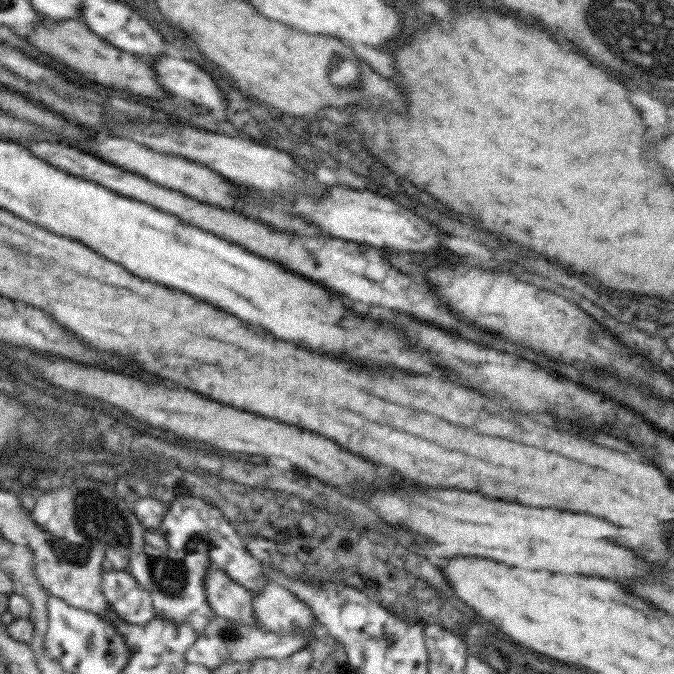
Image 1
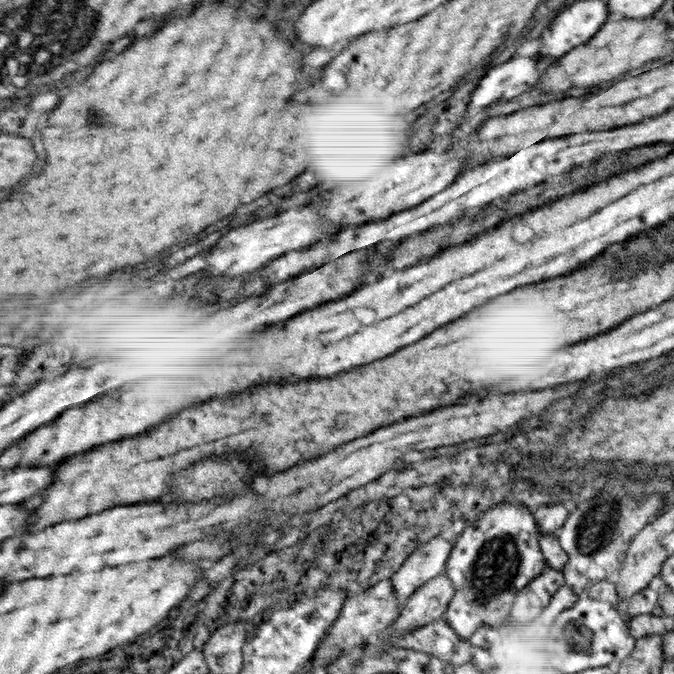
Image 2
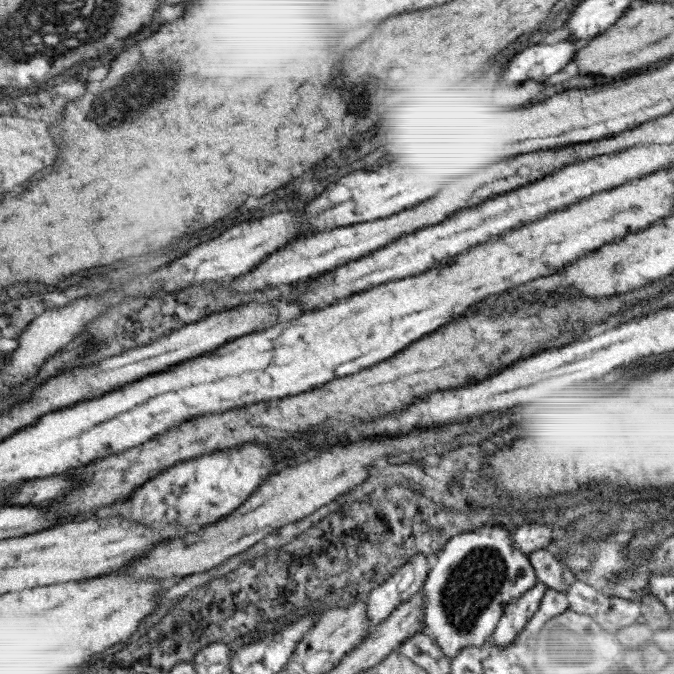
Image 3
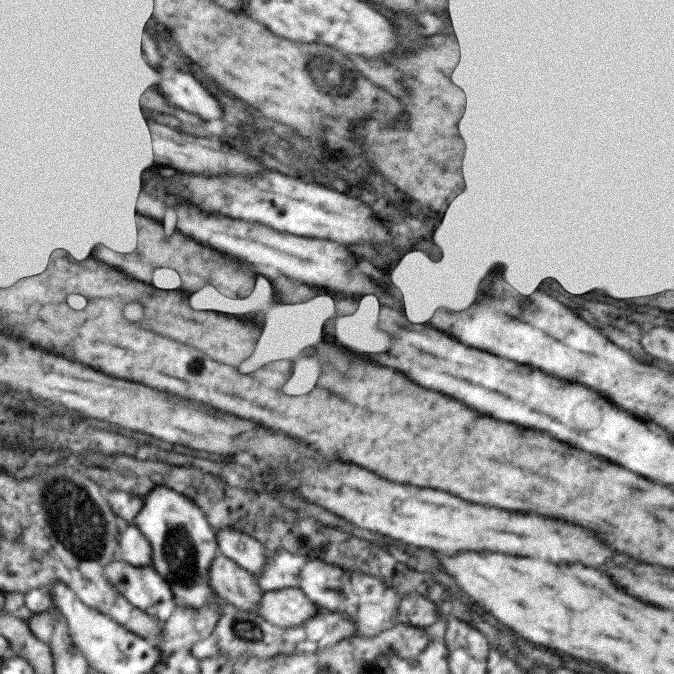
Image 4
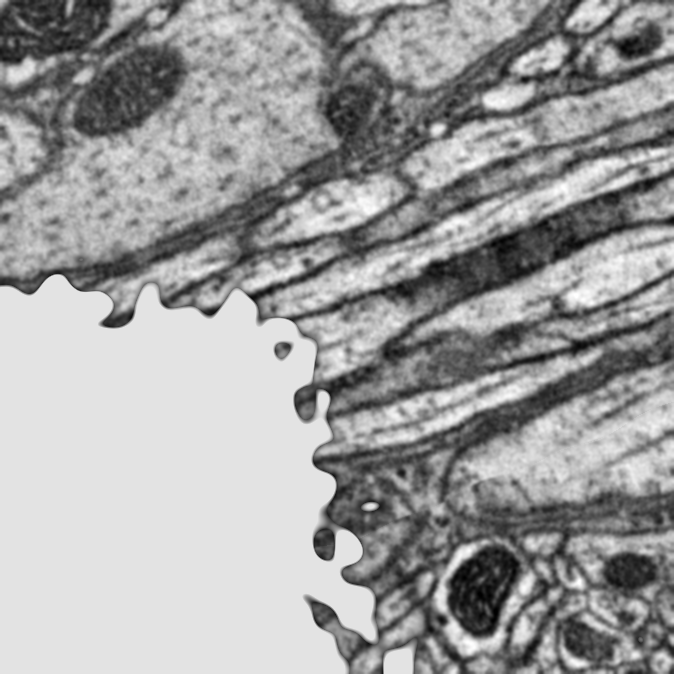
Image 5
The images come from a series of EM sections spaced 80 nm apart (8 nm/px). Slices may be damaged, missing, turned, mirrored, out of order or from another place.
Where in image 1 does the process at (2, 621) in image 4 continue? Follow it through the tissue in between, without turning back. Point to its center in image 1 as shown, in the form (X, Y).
(18, 656)

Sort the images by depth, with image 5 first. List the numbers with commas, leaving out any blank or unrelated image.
5, 3, 2, 1, 4

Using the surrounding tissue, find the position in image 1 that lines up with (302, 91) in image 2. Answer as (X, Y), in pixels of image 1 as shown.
(377, 82)

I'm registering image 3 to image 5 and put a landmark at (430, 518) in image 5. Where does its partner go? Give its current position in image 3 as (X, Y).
(413, 524)

